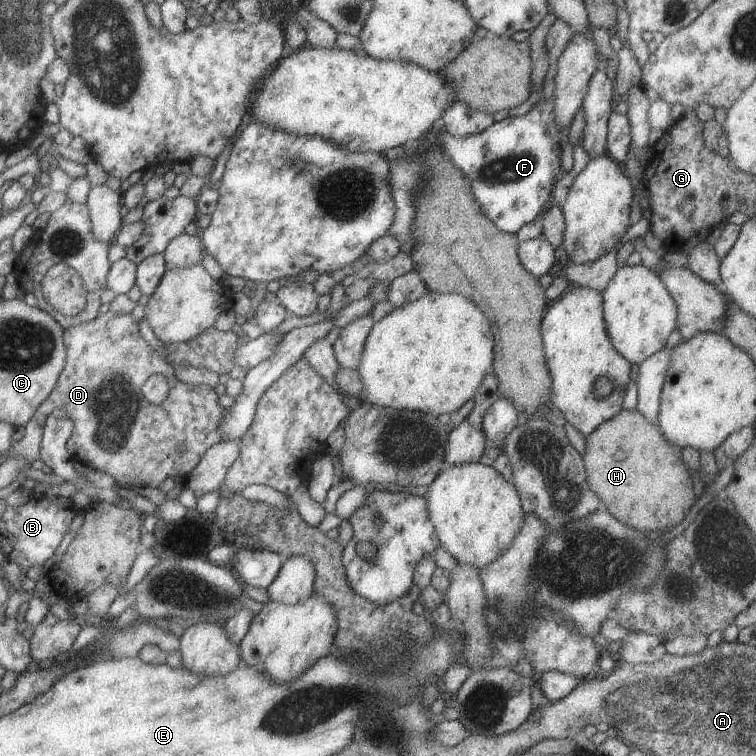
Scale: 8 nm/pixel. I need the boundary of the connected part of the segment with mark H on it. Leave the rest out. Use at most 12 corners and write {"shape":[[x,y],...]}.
{"shape":[[636,410],[585,439],[589,490],[619,522],[673,529],[698,496]]}

